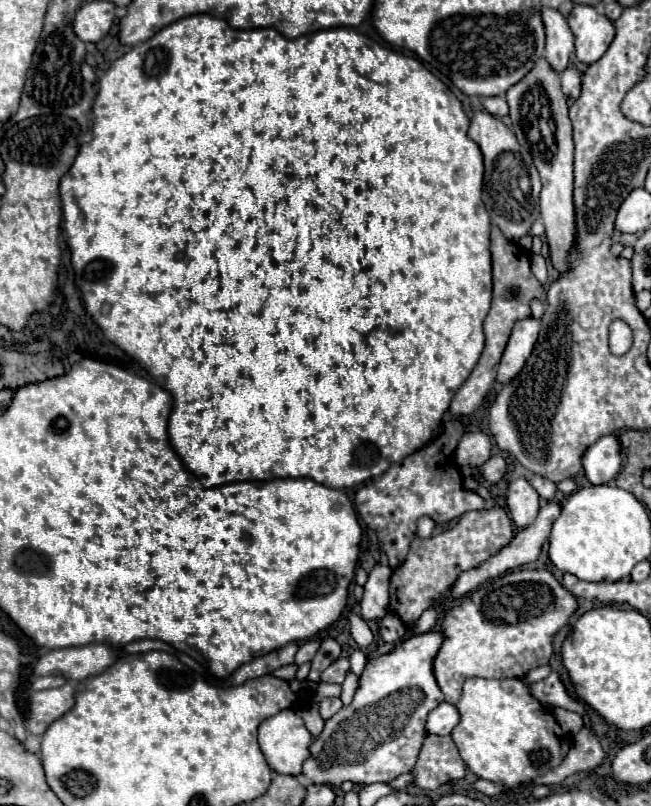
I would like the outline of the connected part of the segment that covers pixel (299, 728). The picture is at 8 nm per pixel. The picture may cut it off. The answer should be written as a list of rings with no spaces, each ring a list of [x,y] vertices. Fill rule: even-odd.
[[[295,709],[281,711],[259,725],[259,745],[269,763],[269,767],[281,775],[301,775],[301,763],[309,759],[309,743],[313,741],[311,733],[307,731],[301,713]]]

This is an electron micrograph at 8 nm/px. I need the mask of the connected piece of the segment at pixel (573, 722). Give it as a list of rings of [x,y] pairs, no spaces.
[[[555,707],[555,709],[553,709],[553,717],[555,717],[557,723],[561,725],[561,729],[567,731],[567,733],[577,733],[577,731],[583,727],[581,715],[577,715],[577,713],[573,713],[573,711],[565,711],[565,709],[561,709],[561,707]]]

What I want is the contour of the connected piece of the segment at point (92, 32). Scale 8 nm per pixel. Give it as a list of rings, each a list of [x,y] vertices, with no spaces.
[[[89,1],[77,11],[73,29],[81,41],[97,43],[109,33],[113,21],[115,5],[111,1]]]

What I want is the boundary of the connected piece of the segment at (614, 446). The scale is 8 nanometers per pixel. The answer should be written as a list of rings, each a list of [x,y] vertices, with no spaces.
[[[605,435],[591,445],[583,457],[583,469],[593,485],[605,485],[621,469],[621,445],[617,435]]]

